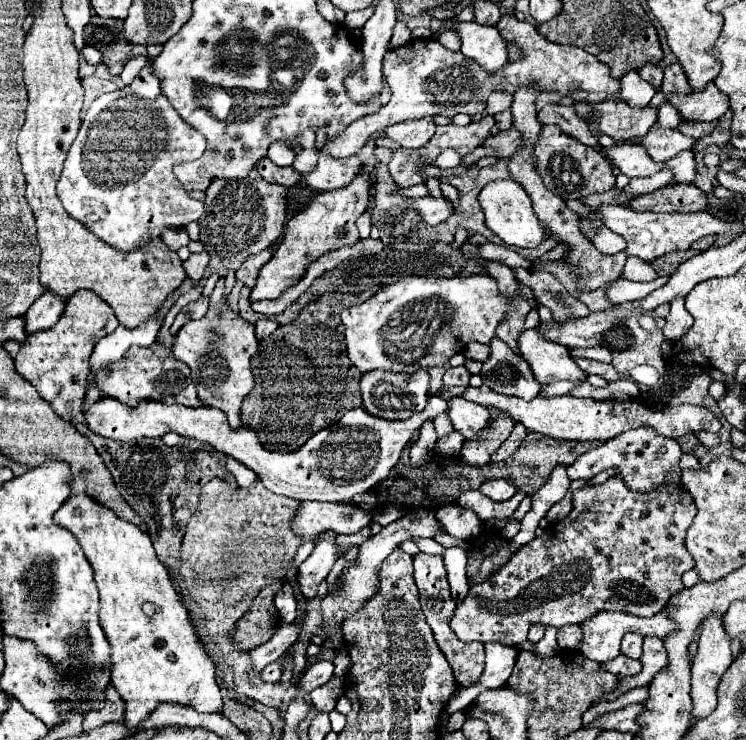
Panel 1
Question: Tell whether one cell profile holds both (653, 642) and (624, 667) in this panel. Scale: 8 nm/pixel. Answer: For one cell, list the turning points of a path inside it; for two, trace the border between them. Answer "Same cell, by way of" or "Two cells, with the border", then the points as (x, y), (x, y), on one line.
Two cells, with the border (619, 680), (624, 680), (625, 678), (630, 678), (639, 675), (642, 672), (643, 667), (642, 663), (640, 663), (640, 660)

